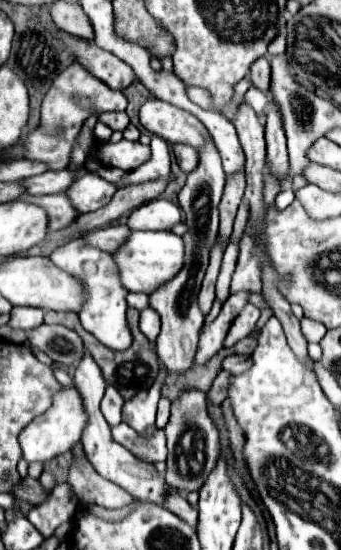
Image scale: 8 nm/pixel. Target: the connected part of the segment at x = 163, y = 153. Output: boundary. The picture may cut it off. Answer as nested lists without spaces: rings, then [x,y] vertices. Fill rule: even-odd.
[[[157,135],[151,137],[151,159],[147,163],[143,163],[141,167],[129,171],[121,183],[117,183],[117,187],[127,185],[127,183],[145,183],[149,179],[157,179],[157,177],[169,177],[171,169],[171,157],[169,157],[169,143]]]

